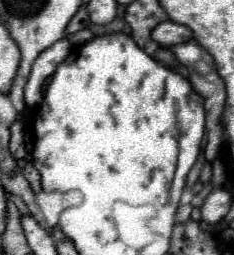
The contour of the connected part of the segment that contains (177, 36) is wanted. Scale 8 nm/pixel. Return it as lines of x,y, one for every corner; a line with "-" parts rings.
163,21
159,23
153,31
151,31
151,39
165,45
165,47
171,47
171,45
179,45
179,43
185,43
193,37
193,33
189,31
189,27
185,25
179,25
175,21

